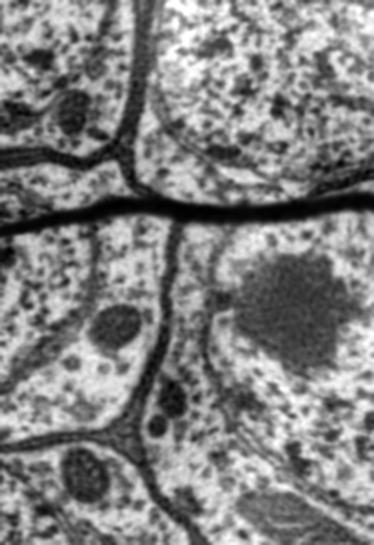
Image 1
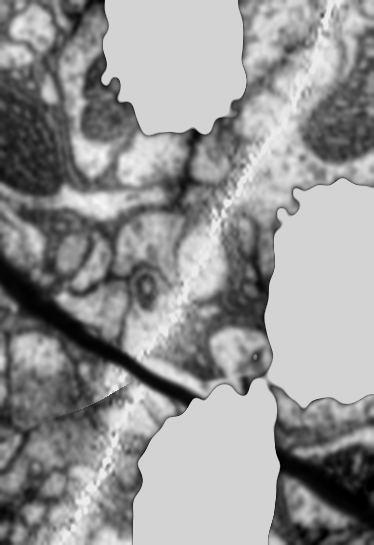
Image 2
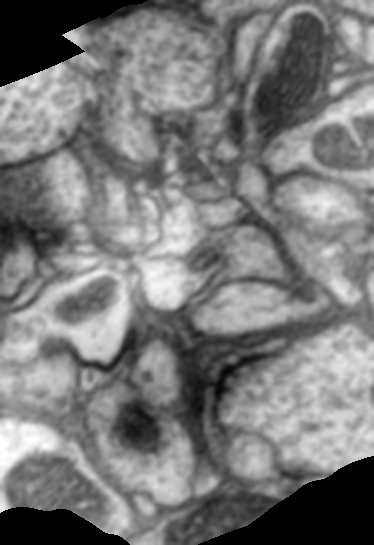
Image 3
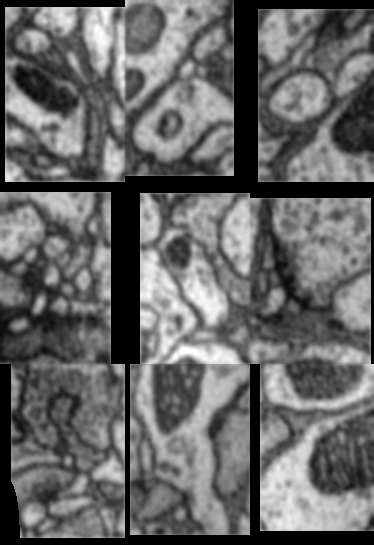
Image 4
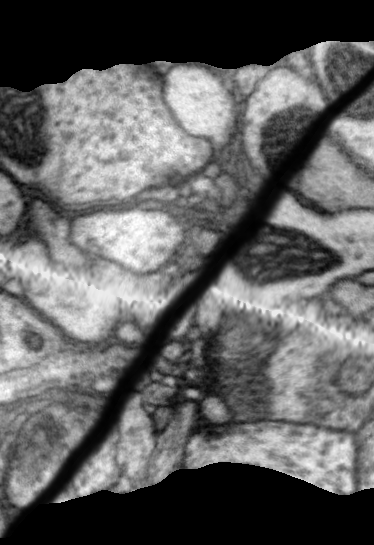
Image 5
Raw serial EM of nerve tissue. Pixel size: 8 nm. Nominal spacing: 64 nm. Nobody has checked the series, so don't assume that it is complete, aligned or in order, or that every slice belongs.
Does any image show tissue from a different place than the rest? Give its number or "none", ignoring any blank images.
1

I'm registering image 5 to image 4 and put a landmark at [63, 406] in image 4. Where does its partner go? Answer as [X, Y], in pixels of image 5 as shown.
[352, 379]

